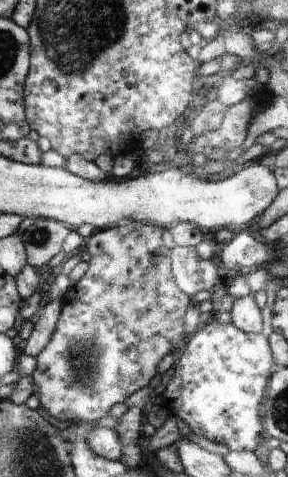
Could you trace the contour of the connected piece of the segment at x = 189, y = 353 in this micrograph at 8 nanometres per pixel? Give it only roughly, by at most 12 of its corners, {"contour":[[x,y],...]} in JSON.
{"contour":[[199,327],[166,406],[232,452],[262,444],[269,338]]}

